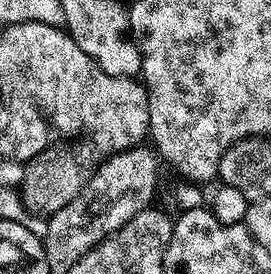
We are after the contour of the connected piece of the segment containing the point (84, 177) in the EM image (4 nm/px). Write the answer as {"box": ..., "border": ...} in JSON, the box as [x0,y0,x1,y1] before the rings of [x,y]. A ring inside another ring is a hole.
{"box":[18,139,98,215],"border":[[[88,139],[58,141],[24,165],[24,182],[19,185],[18,192],[31,214],[53,215],[62,211],[62,207],[77,197],[86,183],[90,183],[98,164],[98,157],[92,154],[91,144],[93,142]]]}

